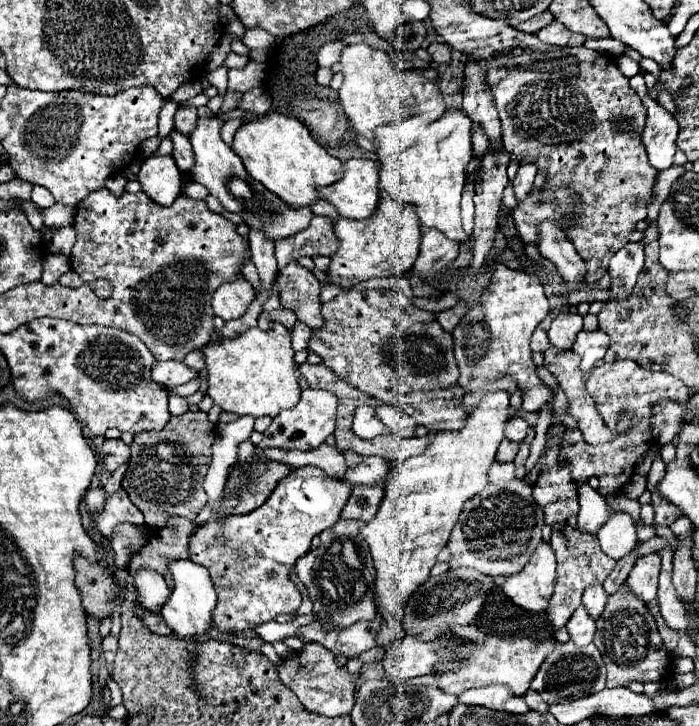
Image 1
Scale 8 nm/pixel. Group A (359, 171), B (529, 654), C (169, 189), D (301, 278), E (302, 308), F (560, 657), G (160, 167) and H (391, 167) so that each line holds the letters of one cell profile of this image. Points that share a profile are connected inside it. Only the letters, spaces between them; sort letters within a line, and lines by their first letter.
A
B
C G
D E
F
H

